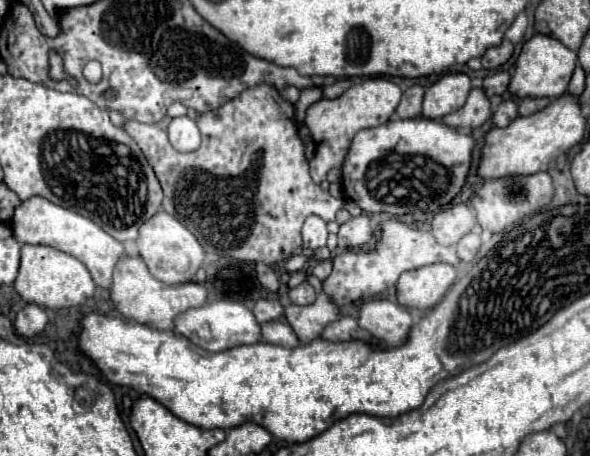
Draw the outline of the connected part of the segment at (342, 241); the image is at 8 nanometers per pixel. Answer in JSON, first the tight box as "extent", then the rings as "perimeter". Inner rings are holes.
{"extent":[338,215,374,249],"perimeter":[[[358,215],[358,217],[352,217],[350,221],[342,223],[340,225],[340,231],[338,231],[338,247],[340,249],[352,249],[352,247],[360,247],[364,245],[374,233],[374,227],[372,227],[372,221],[368,215]]]}

